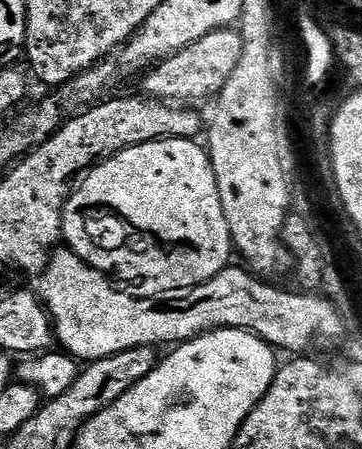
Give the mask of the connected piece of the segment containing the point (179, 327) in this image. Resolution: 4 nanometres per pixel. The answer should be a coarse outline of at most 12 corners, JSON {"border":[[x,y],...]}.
{"border":[[62,245],[37,280],[78,361],[223,327],[279,352],[345,333],[321,293],[245,266],[139,299]]}

